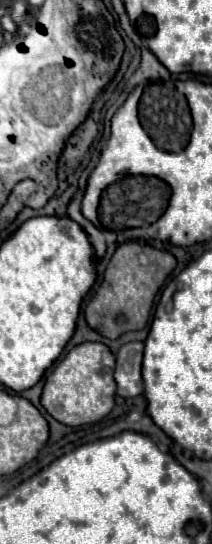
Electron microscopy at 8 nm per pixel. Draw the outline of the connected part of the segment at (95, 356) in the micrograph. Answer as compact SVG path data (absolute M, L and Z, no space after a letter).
M84 342L72 348L48 374L42 406L62 424L80 426L102 420L114 408L116 382L114 382L116 360L106 344L100 342Z

